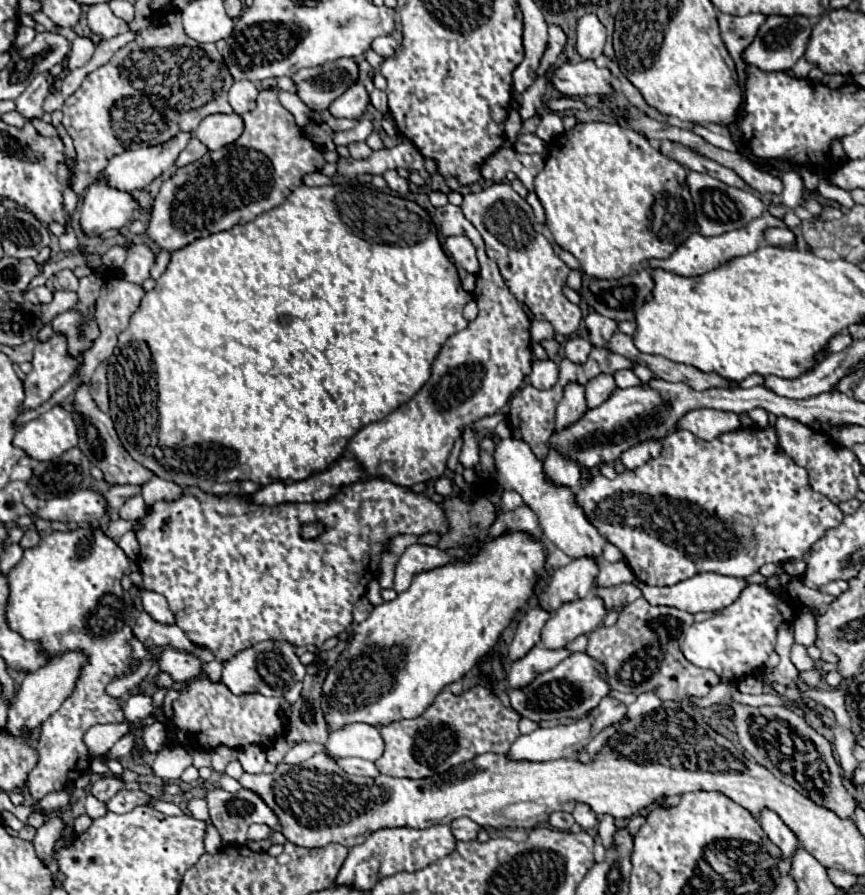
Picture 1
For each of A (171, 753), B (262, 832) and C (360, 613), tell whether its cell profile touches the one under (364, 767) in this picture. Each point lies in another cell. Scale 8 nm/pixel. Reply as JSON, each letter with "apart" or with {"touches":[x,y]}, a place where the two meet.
{"A":"apart","B":"apart","C":"apart"}

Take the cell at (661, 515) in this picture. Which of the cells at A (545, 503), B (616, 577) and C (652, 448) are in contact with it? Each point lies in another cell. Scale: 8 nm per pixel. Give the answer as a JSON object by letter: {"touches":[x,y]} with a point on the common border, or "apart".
{"A":{"touches":[587,516]},"B":{"touches":[630,568]},"C":{"touches":[649,460]}}

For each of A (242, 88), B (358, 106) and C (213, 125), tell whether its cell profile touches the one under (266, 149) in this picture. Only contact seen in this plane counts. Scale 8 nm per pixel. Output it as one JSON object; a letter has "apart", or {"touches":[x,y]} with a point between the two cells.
{"A":{"touches":[255,104]},"B":"apart","C":{"touches":[232,141]}}

